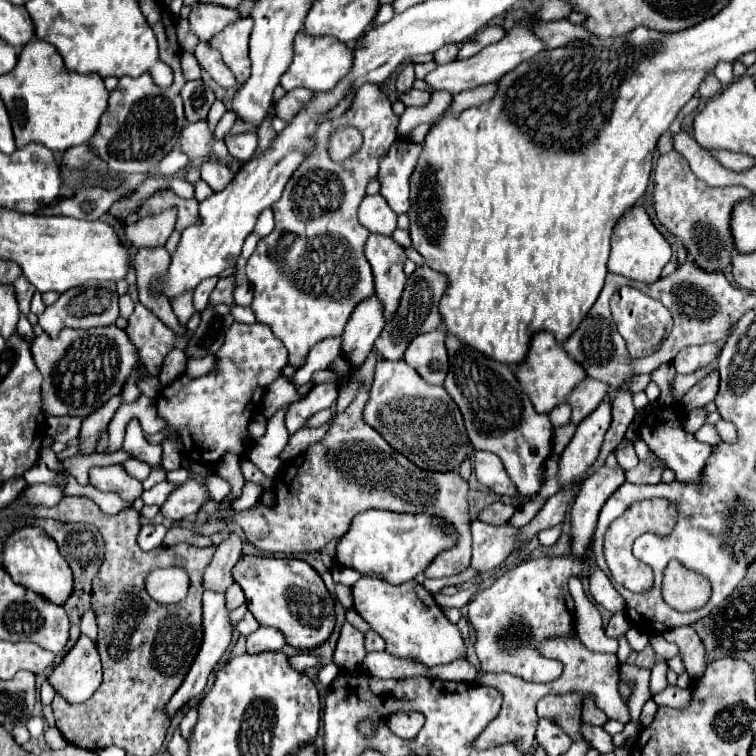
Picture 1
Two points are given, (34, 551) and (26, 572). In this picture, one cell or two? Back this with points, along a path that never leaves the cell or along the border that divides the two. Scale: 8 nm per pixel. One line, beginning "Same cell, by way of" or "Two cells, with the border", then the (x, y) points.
Same cell, by way of (27, 561)

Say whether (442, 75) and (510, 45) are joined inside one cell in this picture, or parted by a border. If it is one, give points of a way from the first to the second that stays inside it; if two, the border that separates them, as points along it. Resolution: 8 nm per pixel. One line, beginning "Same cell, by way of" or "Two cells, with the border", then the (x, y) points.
Same cell, by way of (477, 68)

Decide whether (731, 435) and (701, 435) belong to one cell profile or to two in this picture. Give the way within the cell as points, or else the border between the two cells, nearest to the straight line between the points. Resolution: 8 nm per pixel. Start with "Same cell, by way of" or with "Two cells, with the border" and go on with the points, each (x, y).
Two cells, with the border (715, 425), (715, 428), (717, 429), (719, 436), (722, 438), (722, 441)

